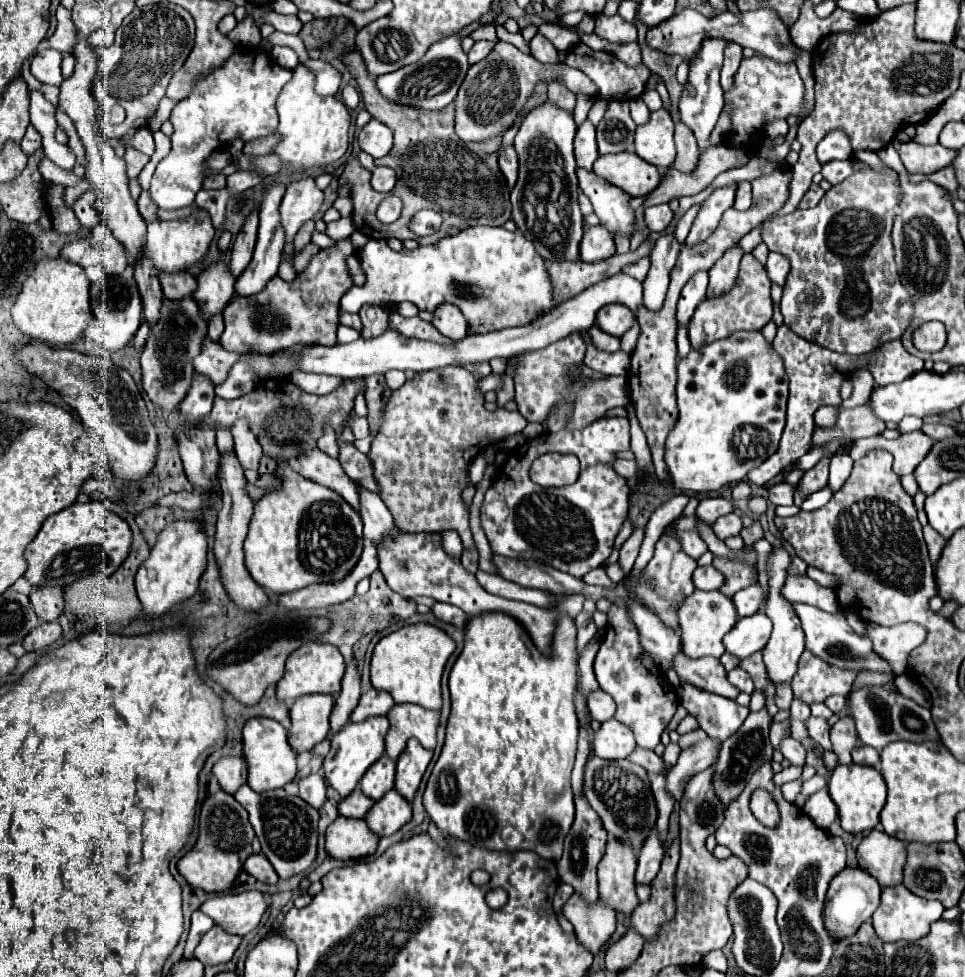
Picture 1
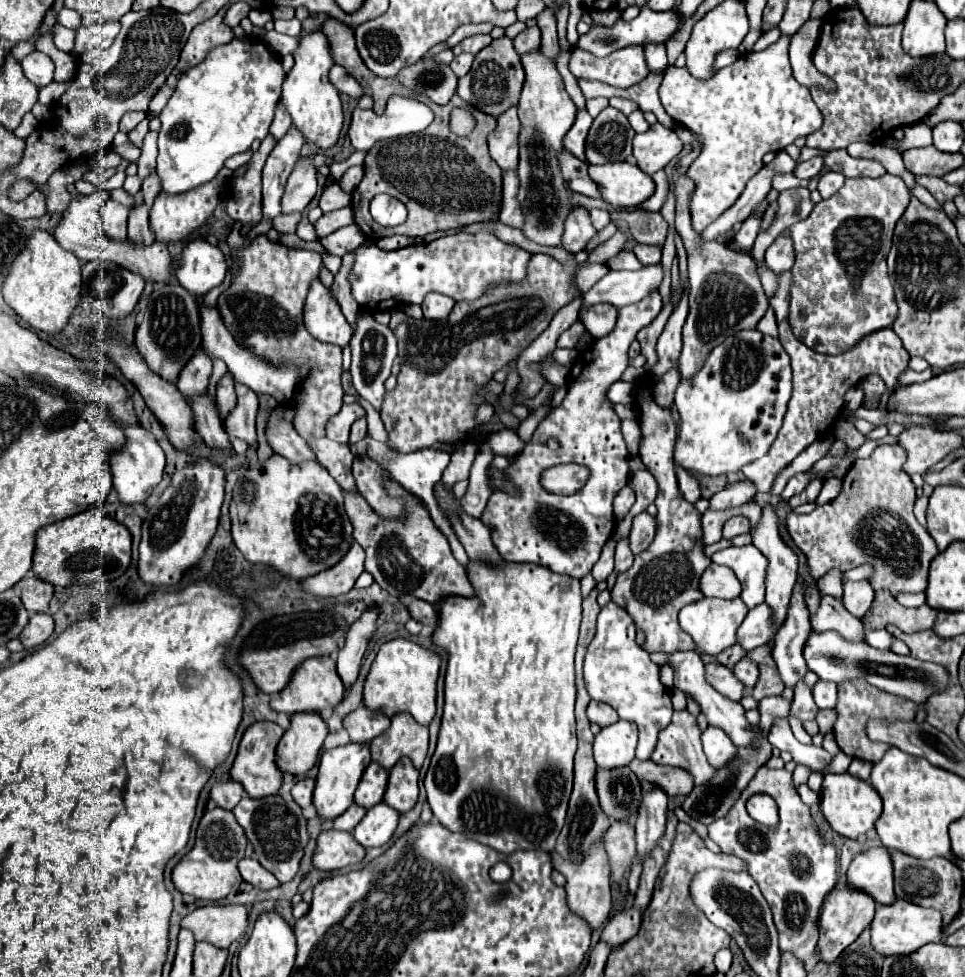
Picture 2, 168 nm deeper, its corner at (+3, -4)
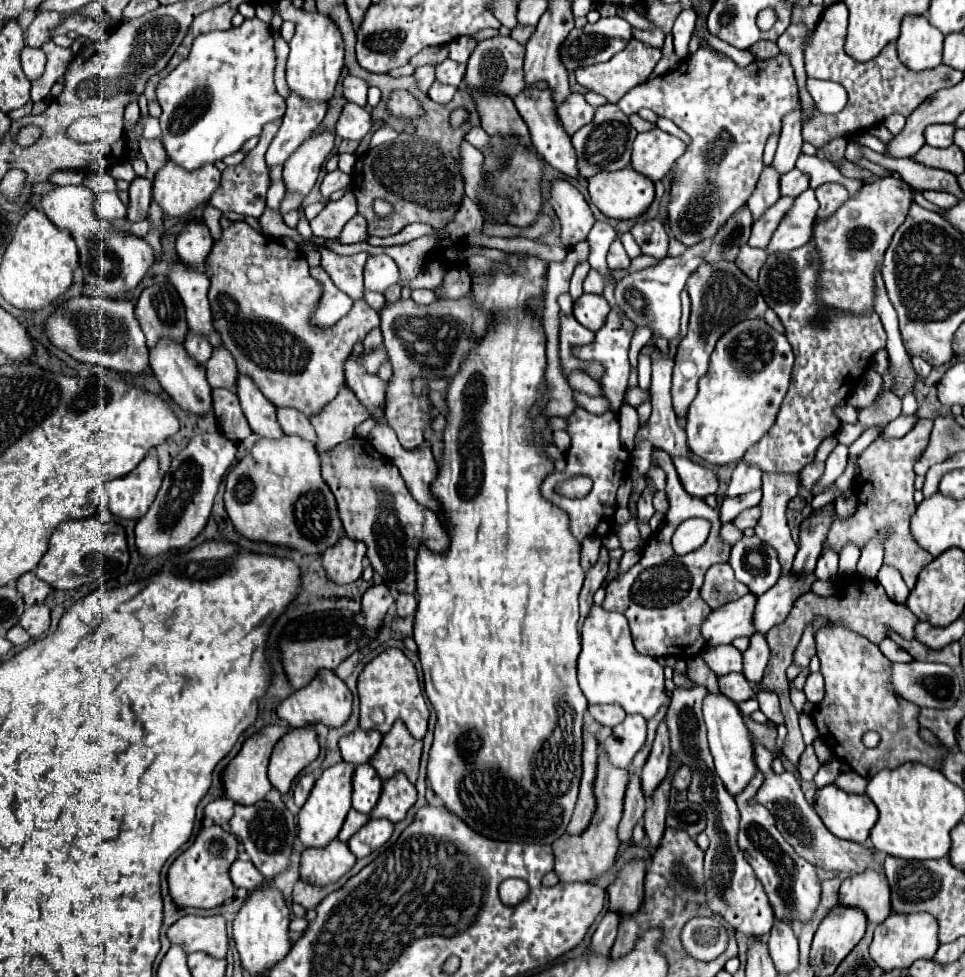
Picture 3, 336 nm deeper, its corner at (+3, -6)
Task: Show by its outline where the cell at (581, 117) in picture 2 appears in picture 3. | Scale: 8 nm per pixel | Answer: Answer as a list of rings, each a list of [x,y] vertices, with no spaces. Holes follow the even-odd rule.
[[[571,93],[569,99],[565,99],[565,103],[559,107],[559,119],[563,121],[563,127],[569,135],[573,135],[575,131],[579,131],[583,125],[591,123],[595,109],[585,101],[583,93]]]

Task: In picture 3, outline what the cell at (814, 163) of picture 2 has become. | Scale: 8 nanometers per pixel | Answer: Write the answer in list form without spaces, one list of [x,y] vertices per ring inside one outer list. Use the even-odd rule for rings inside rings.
[[[799,169],[789,171],[789,175],[781,175],[779,183],[781,183],[781,195],[787,195],[787,197],[797,197],[805,189],[809,189],[809,177]]]

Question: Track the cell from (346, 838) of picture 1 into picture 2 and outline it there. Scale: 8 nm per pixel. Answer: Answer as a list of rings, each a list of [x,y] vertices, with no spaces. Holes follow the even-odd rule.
[[[325,829],[317,839],[313,865],[321,871],[335,871],[353,863],[361,863],[363,857],[365,857],[365,847],[359,845],[351,833]]]

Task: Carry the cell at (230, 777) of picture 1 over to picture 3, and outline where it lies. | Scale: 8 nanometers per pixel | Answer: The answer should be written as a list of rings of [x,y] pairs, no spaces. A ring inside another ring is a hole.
[[[219,797],[215,801],[211,801],[207,807],[205,807],[205,817],[209,817],[215,825],[227,829],[227,823],[229,819],[233,817],[233,807],[235,803],[227,797]]]

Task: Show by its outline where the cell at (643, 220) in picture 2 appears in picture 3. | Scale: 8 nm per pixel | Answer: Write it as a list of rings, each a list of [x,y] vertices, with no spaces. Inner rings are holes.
[[[647,219],[641,223],[635,223],[631,227],[631,235],[635,237],[637,245],[645,255],[651,255],[655,259],[667,257],[667,243],[669,237],[665,233],[665,227],[659,219]]]

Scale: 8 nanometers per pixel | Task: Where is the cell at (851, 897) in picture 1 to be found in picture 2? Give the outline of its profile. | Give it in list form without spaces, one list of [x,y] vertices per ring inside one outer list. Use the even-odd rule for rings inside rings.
[[[833,889],[827,897],[825,903],[821,907],[819,913],[819,953],[823,961],[835,961],[839,957],[839,953],[849,947],[865,927],[871,925],[873,915],[875,915],[875,907],[877,903],[873,901],[873,897],[869,897],[867,893],[855,891],[855,889]]]

